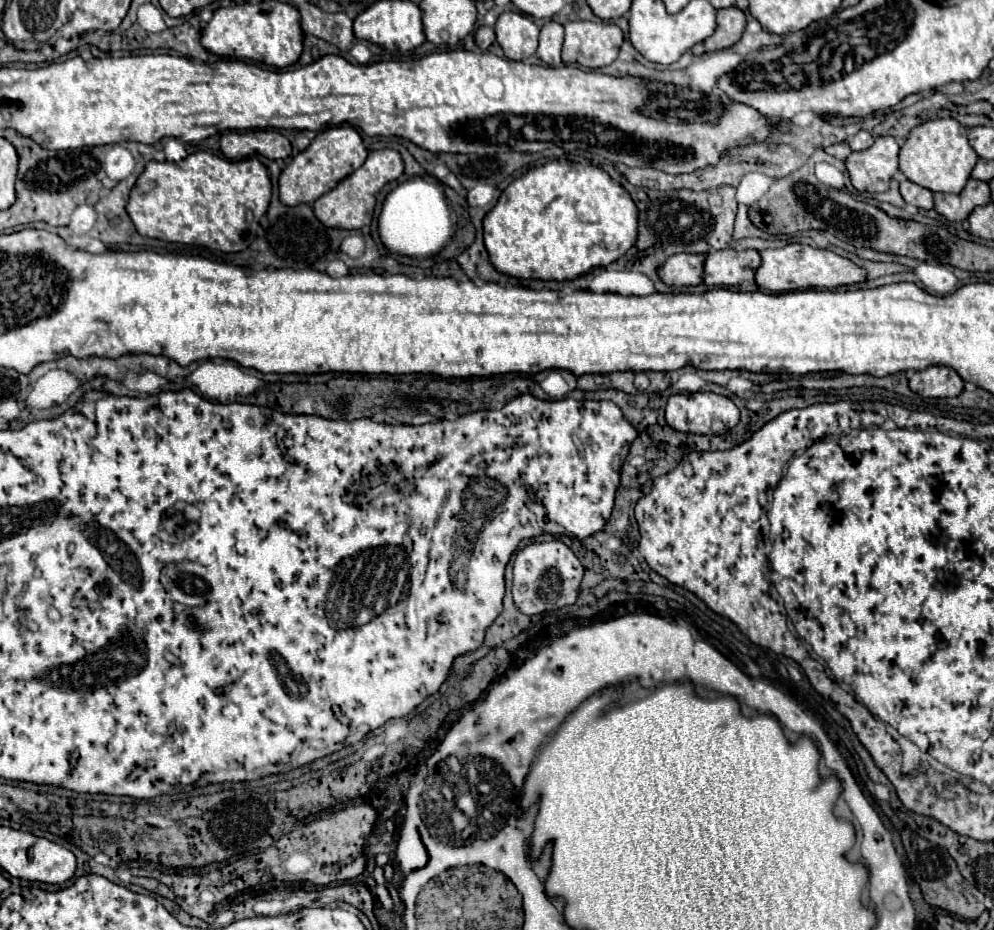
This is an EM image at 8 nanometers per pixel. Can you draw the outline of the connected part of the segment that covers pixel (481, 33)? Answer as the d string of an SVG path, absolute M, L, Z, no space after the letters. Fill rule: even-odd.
M479 27L475 33L475 43L481 51L487 51L487 47L495 41L495 31L491 27Z

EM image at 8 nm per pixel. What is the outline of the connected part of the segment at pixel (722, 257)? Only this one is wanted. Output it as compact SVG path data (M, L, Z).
M719 249L705 255L703 283L705 285L739 285L741 281L753 281L753 273L759 267L761 259L755 249L735 251Z

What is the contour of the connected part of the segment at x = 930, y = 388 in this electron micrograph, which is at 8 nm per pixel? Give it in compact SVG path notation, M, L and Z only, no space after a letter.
M943 365L927 367L925 371L915 371L909 379L913 393L921 397L957 397L963 391L963 379L957 371Z

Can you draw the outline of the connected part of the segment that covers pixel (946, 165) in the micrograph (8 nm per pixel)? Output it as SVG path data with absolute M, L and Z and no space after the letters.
M933 119L925 121L909 131L909 137L899 151L899 171L913 183L943 193L961 193L965 187L973 165L977 163L977 153L967 141L967 129L955 119Z

